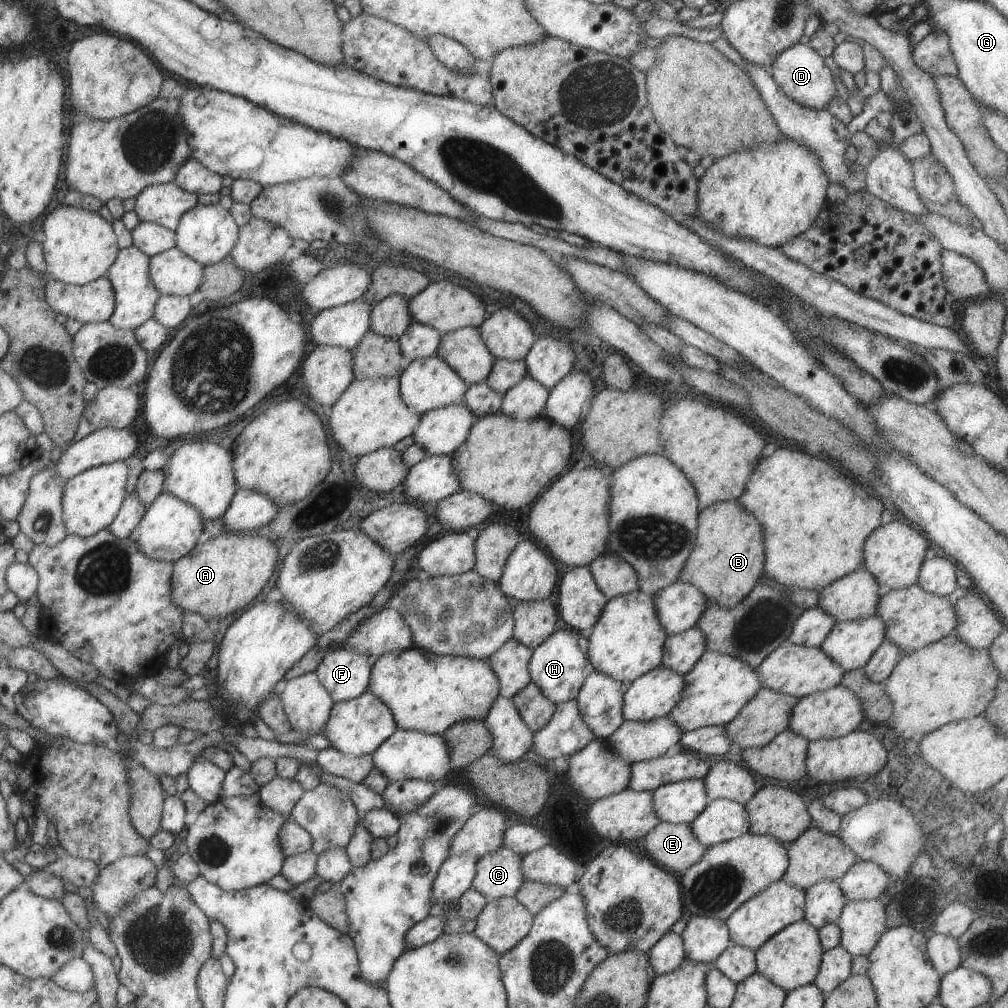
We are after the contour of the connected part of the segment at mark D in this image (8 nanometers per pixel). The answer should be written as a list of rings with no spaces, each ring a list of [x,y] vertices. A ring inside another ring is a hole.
[[[797,42],[783,50],[781,54],[777,54],[769,72],[773,81],[785,96],[789,96],[793,102],[797,102],[797,104],[806,108],[826,110],[831,100],[837,97],[833,76],[829,68],[825,66],[824,59],[807,44]]]

